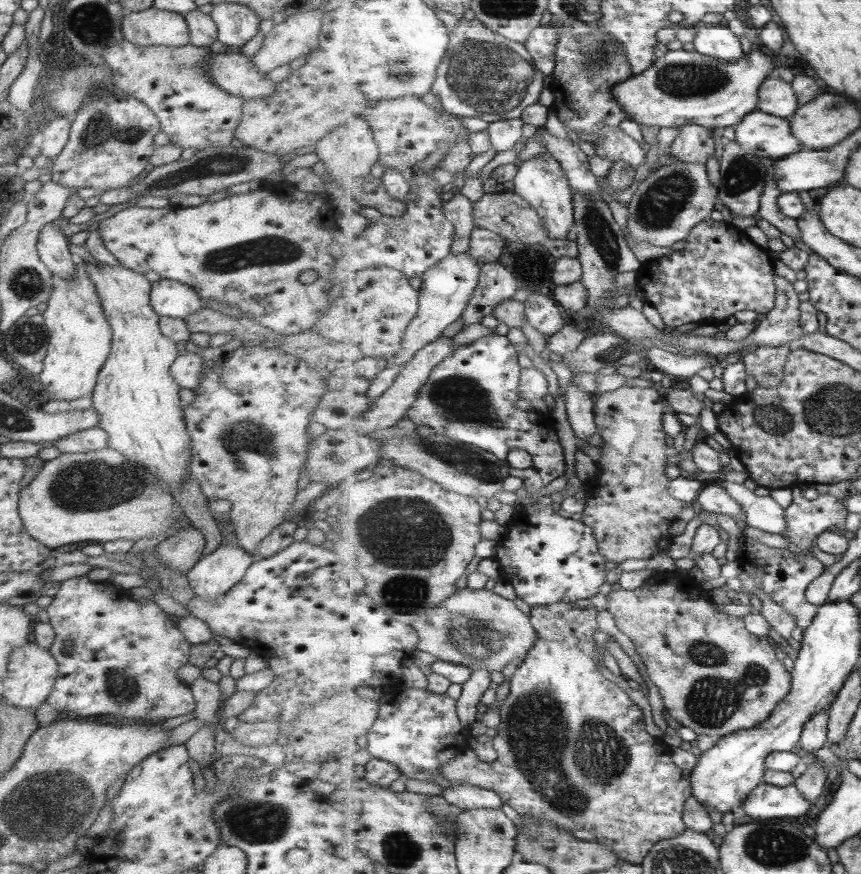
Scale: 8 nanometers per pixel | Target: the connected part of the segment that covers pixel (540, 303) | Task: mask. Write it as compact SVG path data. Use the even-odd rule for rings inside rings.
M534 292L525 303L529 322L543 334L554 336L568 324L555 298Z

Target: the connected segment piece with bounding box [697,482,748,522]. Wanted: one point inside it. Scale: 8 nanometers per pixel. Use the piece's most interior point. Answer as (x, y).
(715, 498)

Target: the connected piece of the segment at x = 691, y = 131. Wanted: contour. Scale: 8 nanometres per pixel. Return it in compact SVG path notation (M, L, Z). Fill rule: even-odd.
M690 123L679 128L679 135L668 151L678 161L708 164L718 152L717 134L721 135L720 129Z

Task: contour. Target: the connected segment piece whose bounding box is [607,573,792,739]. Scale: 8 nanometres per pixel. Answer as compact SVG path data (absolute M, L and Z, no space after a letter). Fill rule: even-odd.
M657 573L638 589L610 592L607 610L616 617L619 630L634 642L651 680L663 696L666 710L680 725L696 730L698 735L720 739L757 728L768 721L792 693L792 672L784 665L782 654L776 654L772 639L752 634L746 628L744 617L718 610L710 592L696 582L691 584L686 590L686 584L666 582L662 574Z

